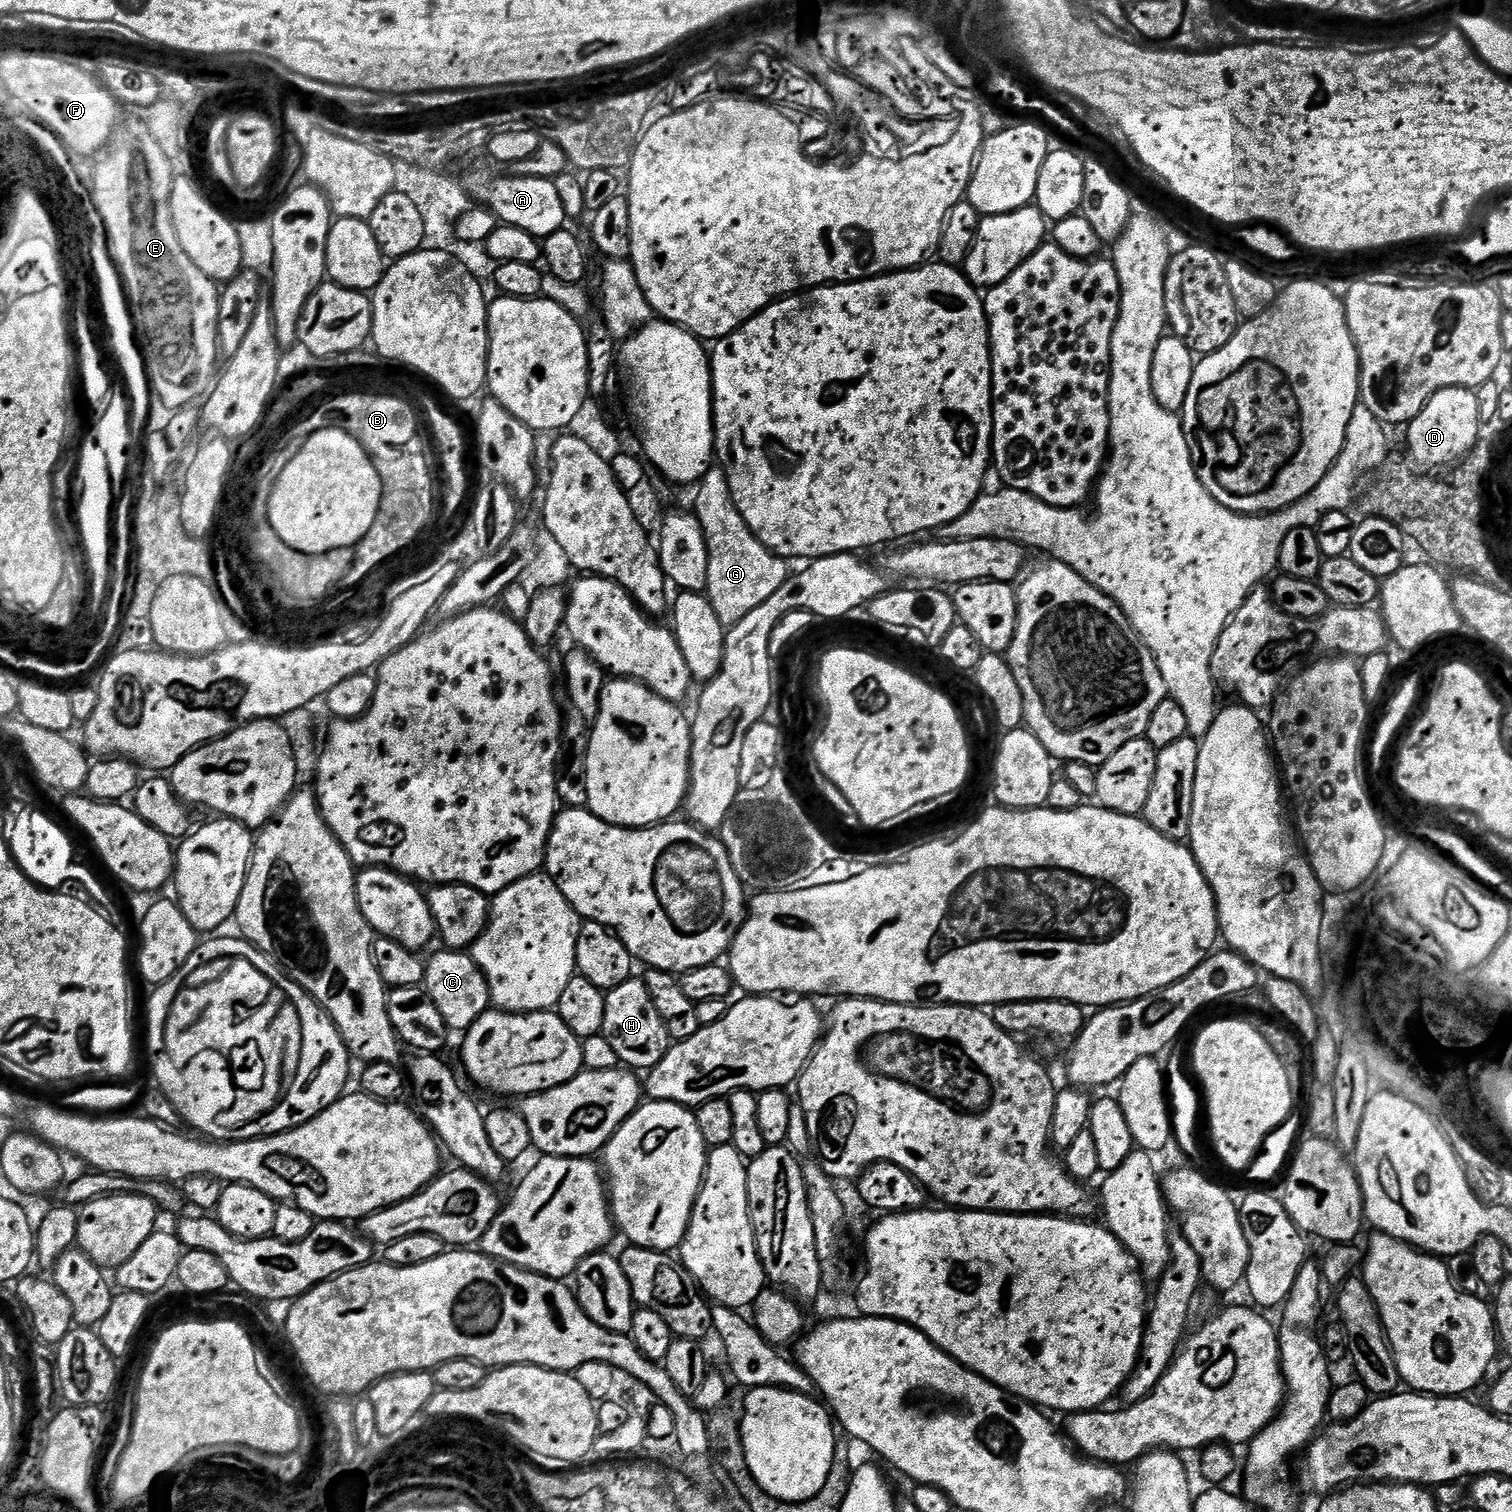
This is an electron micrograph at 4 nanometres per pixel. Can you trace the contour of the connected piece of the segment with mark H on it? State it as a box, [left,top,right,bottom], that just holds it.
[602,978,670,1070]

